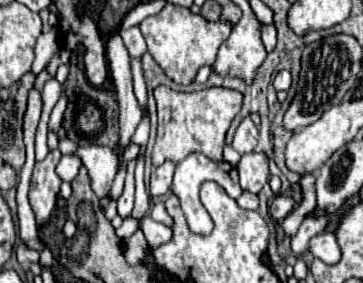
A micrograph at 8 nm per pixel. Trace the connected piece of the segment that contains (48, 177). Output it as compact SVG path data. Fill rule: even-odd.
M60 150L50 152L42 162L36 162L32 184L30 184L30 204L34 208L38 224L44 224L50 220L56 196L60 192L62 180L56 174L56 164L60 162L62 154Z

